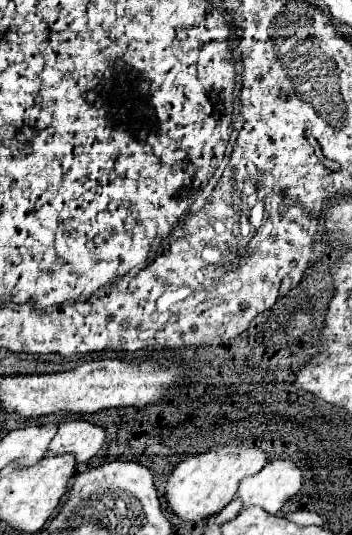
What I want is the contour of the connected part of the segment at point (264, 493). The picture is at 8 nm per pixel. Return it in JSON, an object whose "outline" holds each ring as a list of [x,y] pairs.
{"outline":[[[271,460],[265,464],[265,468],[261,472],[257,472],[255,476],[249,476],[241,482],[237,496],[243,500],[243,506],[259,506],[259,508],[267,510],[269,514],[277,514],[281,510],[281,506],[301,490],[301,482],[303,482],[301,470],[291,460]]]}

